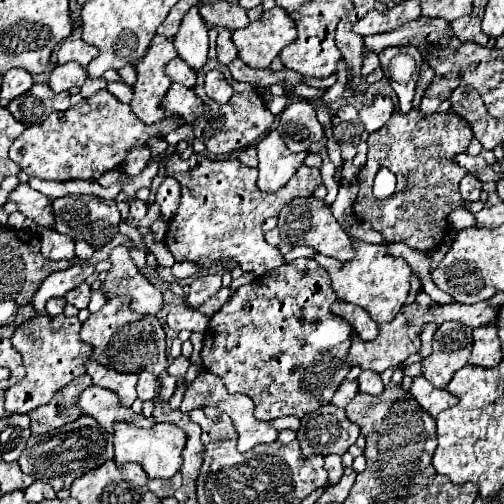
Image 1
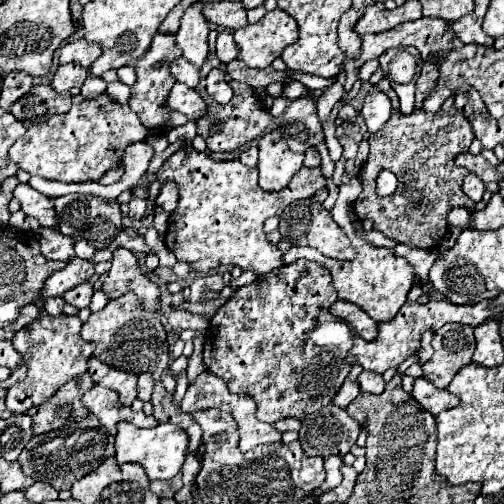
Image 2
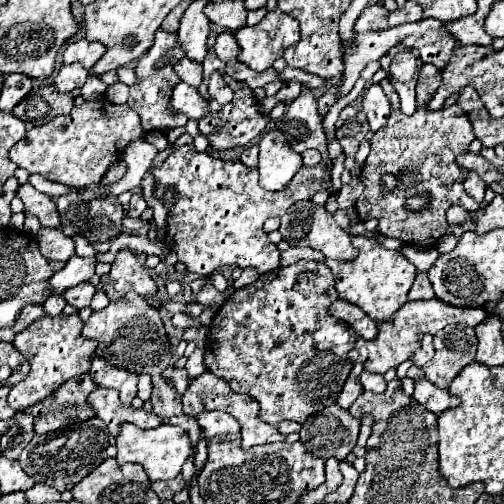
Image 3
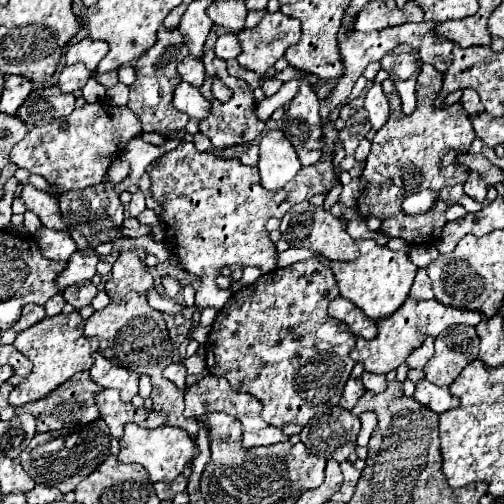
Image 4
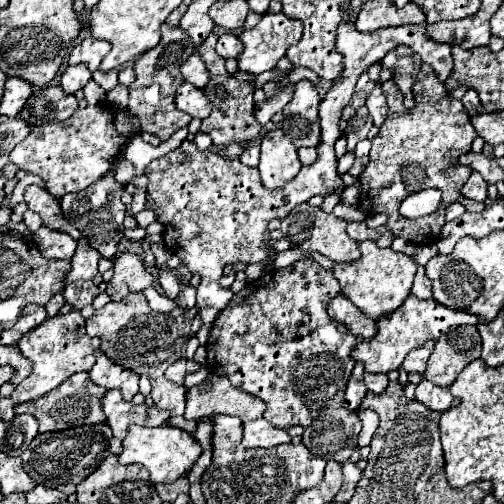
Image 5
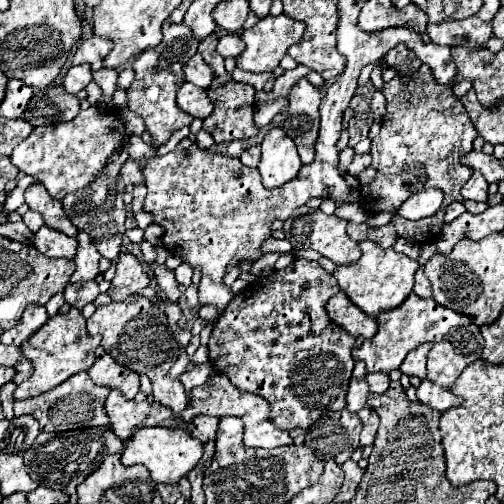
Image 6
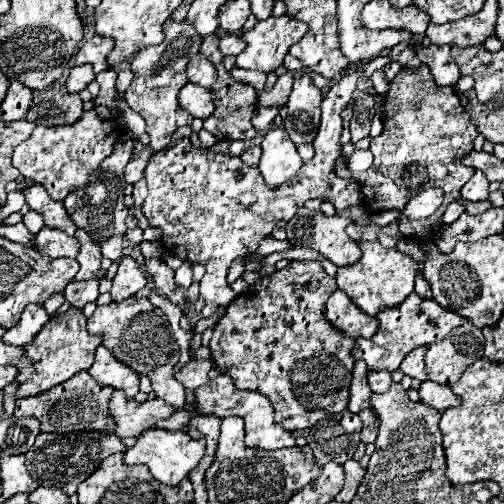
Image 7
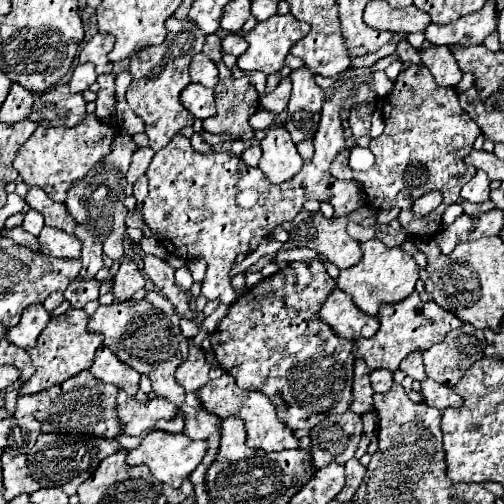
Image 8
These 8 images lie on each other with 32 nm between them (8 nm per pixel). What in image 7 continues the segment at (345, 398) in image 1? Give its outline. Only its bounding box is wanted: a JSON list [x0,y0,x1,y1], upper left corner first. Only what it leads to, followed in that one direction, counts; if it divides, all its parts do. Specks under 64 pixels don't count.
[348,360,370,414]

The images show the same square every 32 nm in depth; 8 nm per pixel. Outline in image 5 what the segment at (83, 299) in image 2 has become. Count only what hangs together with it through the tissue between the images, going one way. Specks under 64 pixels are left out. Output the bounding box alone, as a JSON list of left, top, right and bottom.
[64,282,100,310]

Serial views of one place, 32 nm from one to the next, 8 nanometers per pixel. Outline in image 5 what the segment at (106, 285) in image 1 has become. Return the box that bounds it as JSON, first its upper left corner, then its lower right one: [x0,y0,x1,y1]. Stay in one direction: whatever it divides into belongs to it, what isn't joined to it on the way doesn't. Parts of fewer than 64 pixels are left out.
[106,252,152,302]

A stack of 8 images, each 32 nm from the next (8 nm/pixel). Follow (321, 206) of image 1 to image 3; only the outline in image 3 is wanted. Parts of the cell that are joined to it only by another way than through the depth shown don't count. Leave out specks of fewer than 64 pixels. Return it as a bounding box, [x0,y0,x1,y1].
[280,202,358,260]

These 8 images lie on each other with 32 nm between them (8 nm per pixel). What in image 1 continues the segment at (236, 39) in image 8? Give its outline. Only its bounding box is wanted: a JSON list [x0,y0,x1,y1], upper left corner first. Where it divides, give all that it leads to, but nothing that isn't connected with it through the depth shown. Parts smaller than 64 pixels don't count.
[216,30,238,64]

